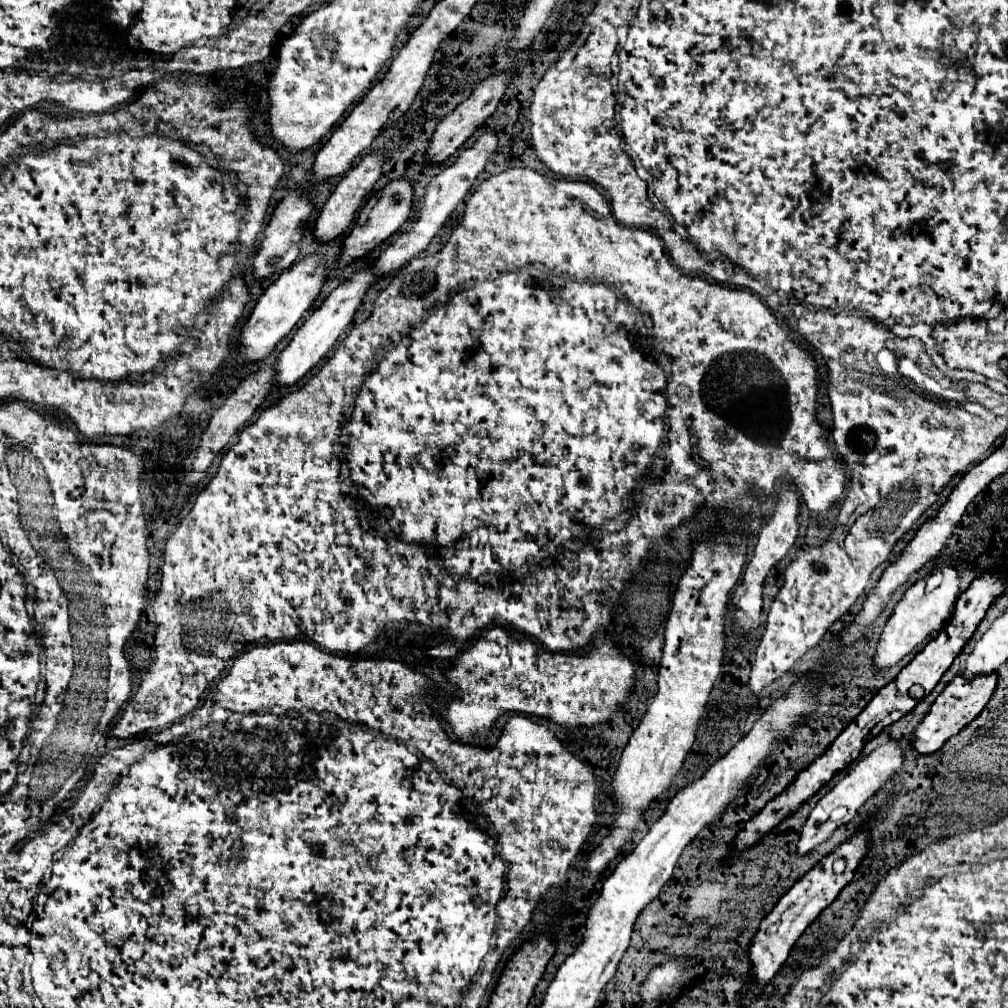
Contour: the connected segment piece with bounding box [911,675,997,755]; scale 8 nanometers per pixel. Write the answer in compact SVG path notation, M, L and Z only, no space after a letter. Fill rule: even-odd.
M957 675L945 687L945 691L935 699L935 703L931 705L929 713L925 715L925 719L913 731L913 735L911 735L911 747L919 755L931 755L931 753L939 751L949 737L957 735L967 723L971 723L983 711L983 707L989 703L989 699L991 699L991 695L995 691L995 685L997 685L997 675L989 675L985 679L973 679L973 683L965 683L965 679L961 679Z

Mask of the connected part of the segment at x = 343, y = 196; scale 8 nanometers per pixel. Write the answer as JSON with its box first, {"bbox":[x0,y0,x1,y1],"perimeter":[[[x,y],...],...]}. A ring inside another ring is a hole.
{"bbox":[313,155,385,243],"perimeter":[[[367,155],[367,157],[363,157],[363,161],[361,161],[357,167],[353,167],[353,169],[339,181],[339,185],[335,187],[335,191],[331,193],[331,197],[329,197],[327,203],[323,205],[319,217],[317,217],[315,225],[313,225],[313,235],[315,235],[319,241],[329,243],[329,241],[341,237],[343,233],[347,233],[347,229],[351,227],[351,223],[353,223],[353,219],[355,219],[355,215],[357,215],[363,199],[371,193],[375,181],[379,179],[379,175],[381,175],[381,165],[383,165],[383,163],[385,163],[383,157],[377,157],[377,155],[371,157],[371,155]]]}

